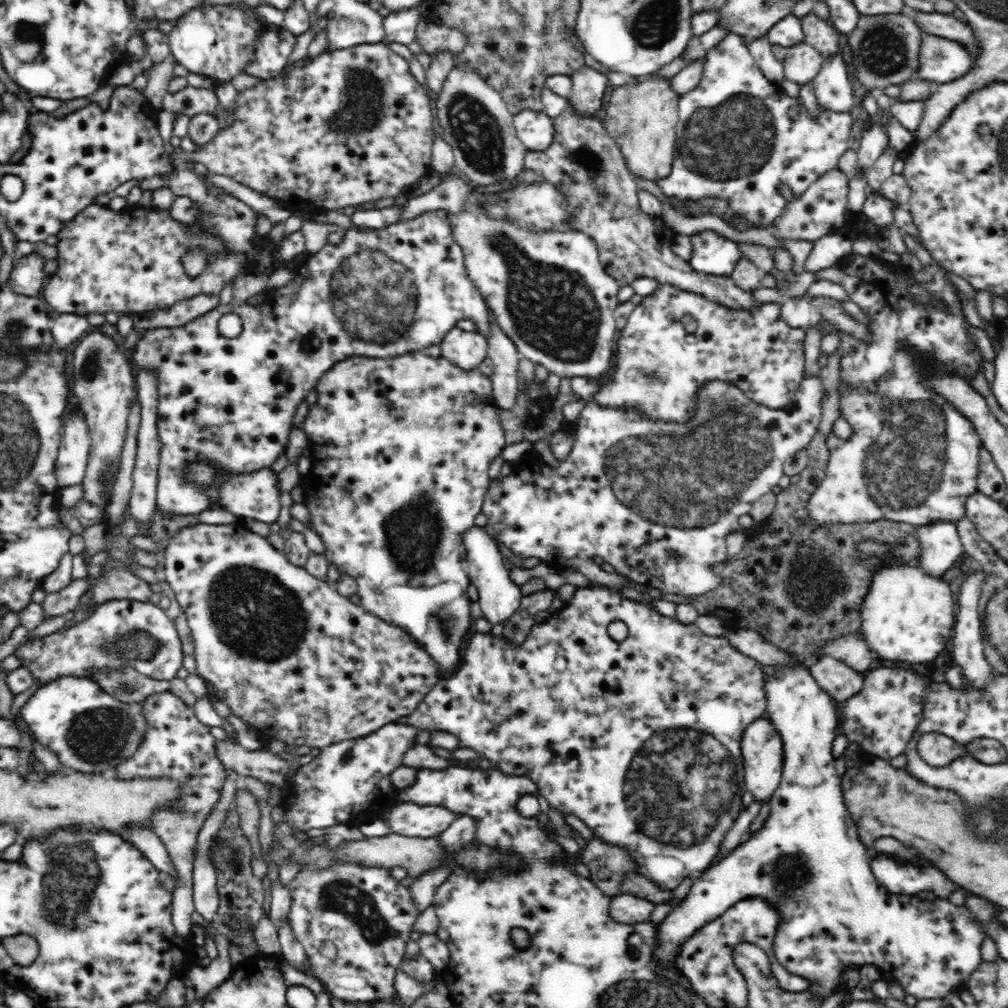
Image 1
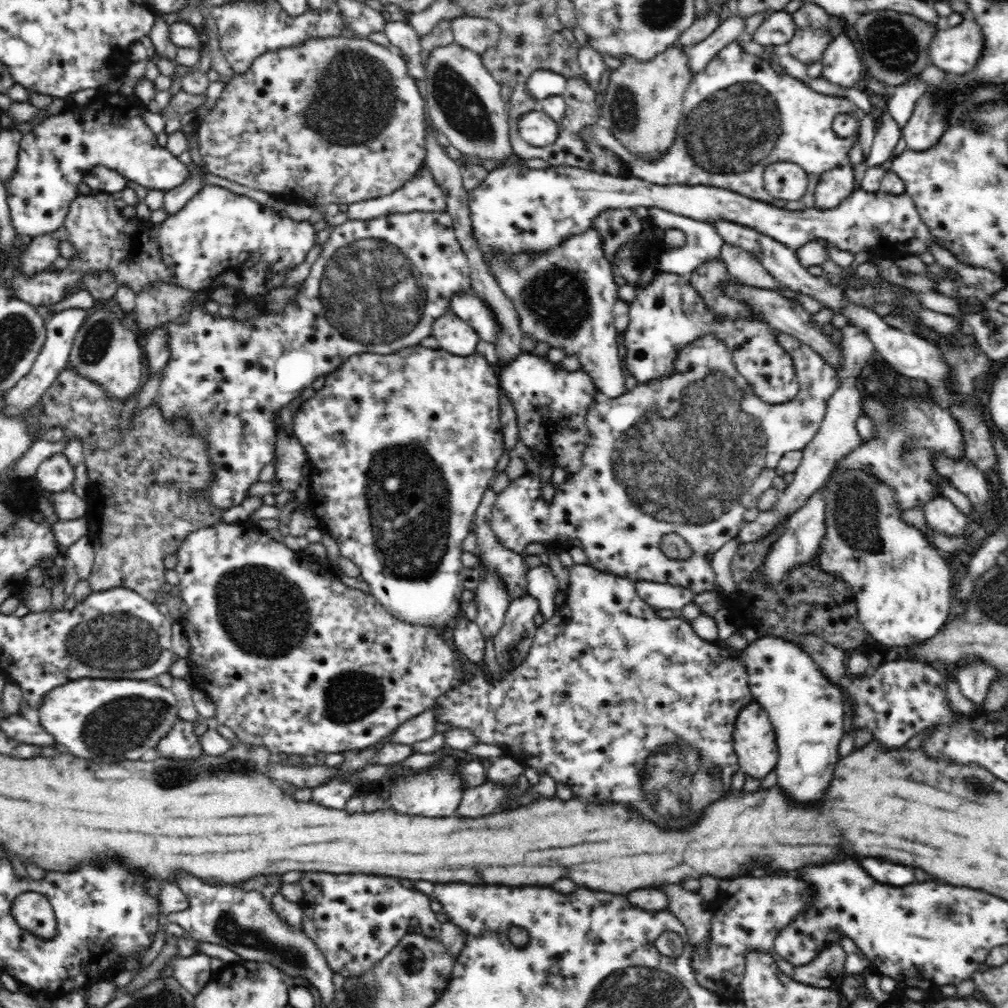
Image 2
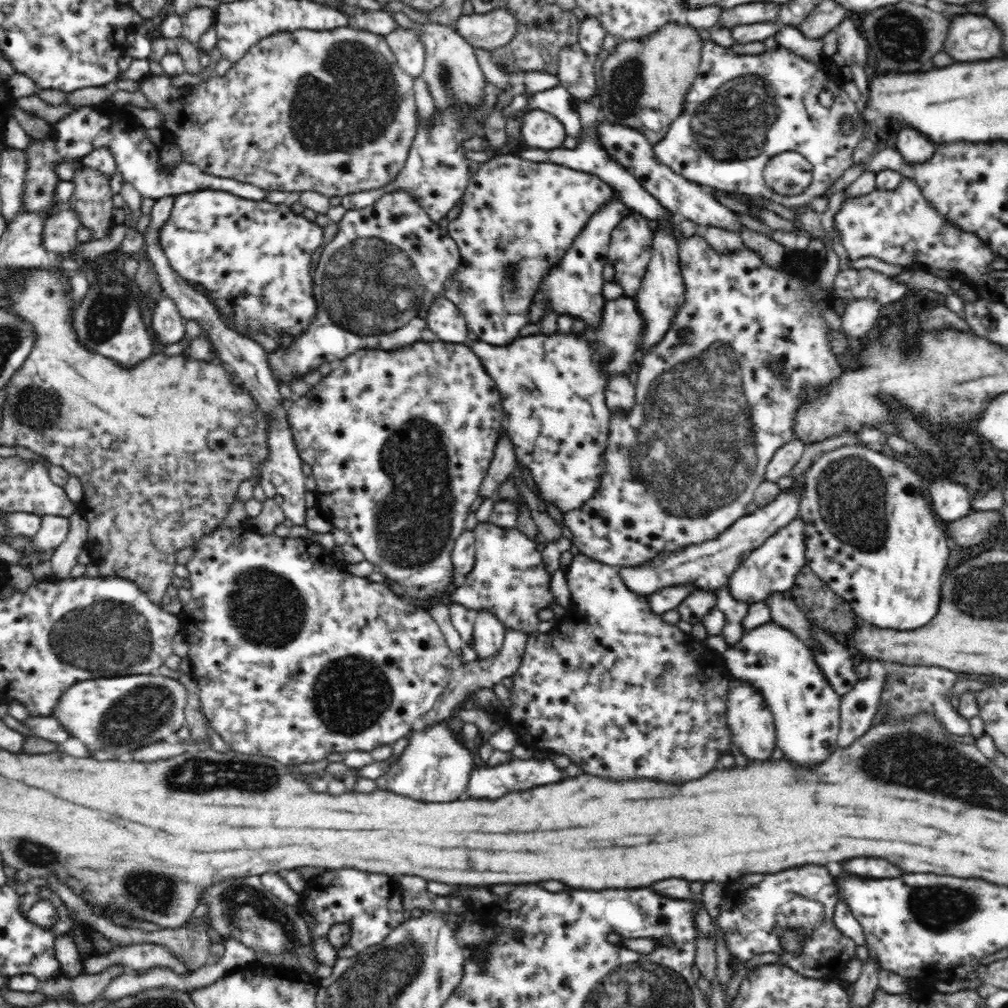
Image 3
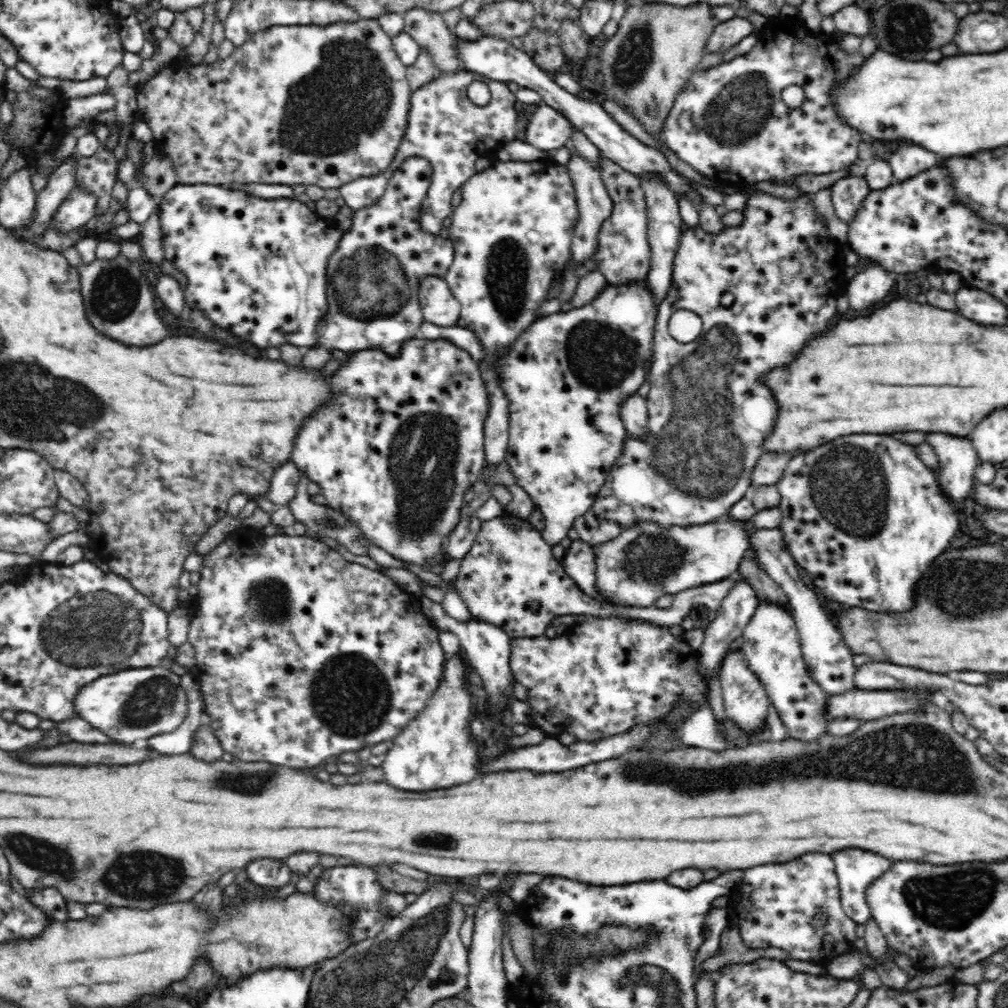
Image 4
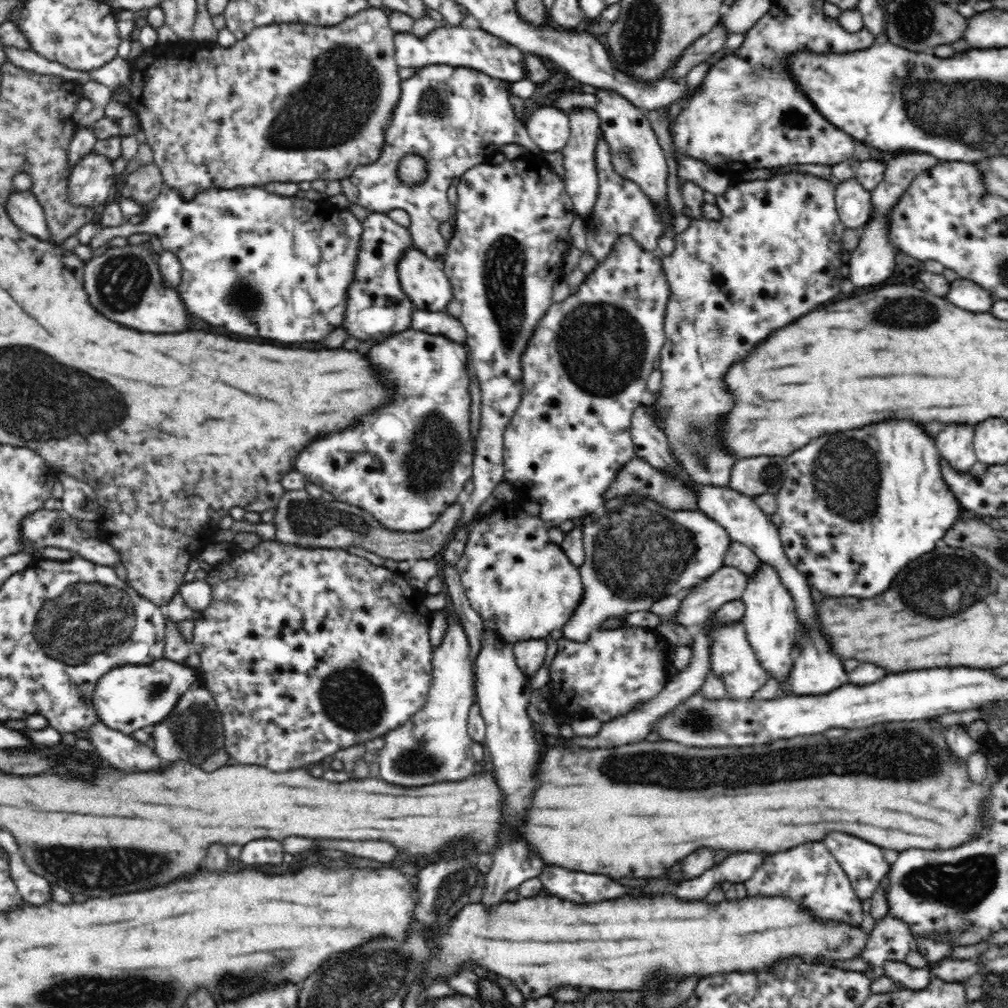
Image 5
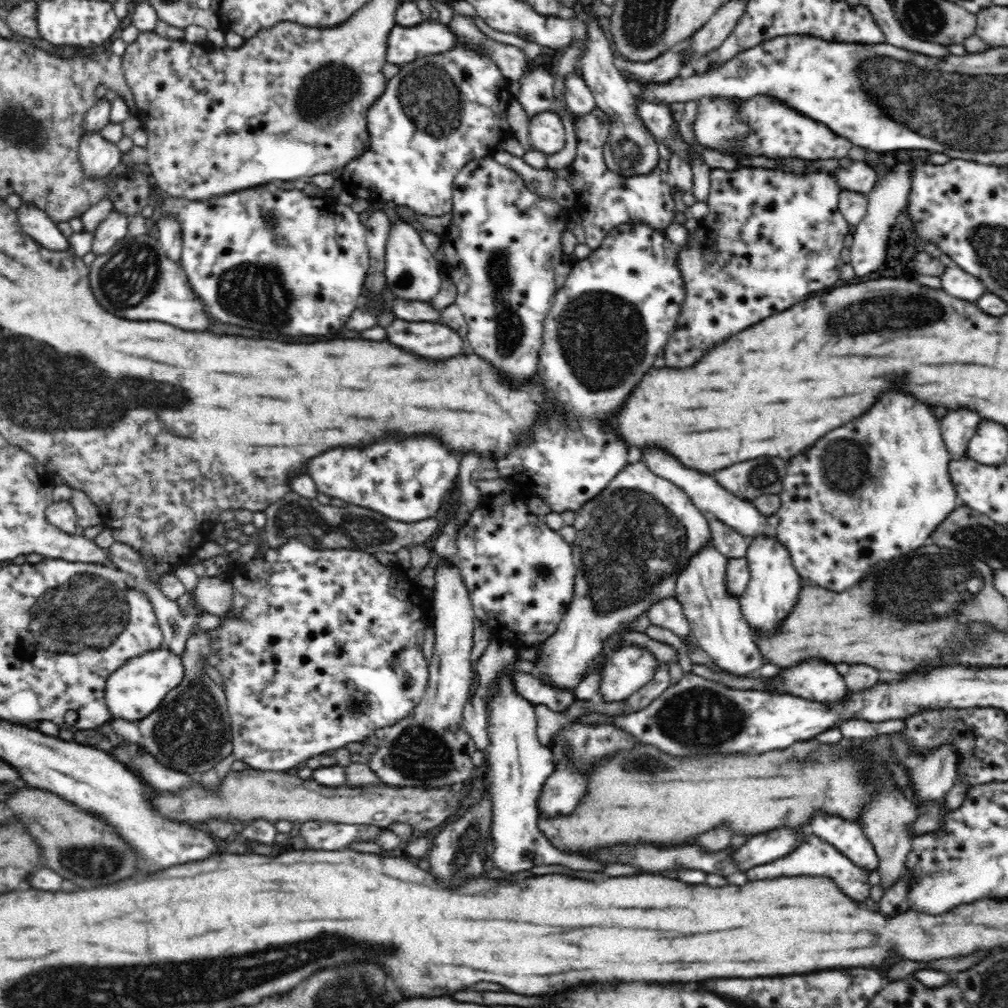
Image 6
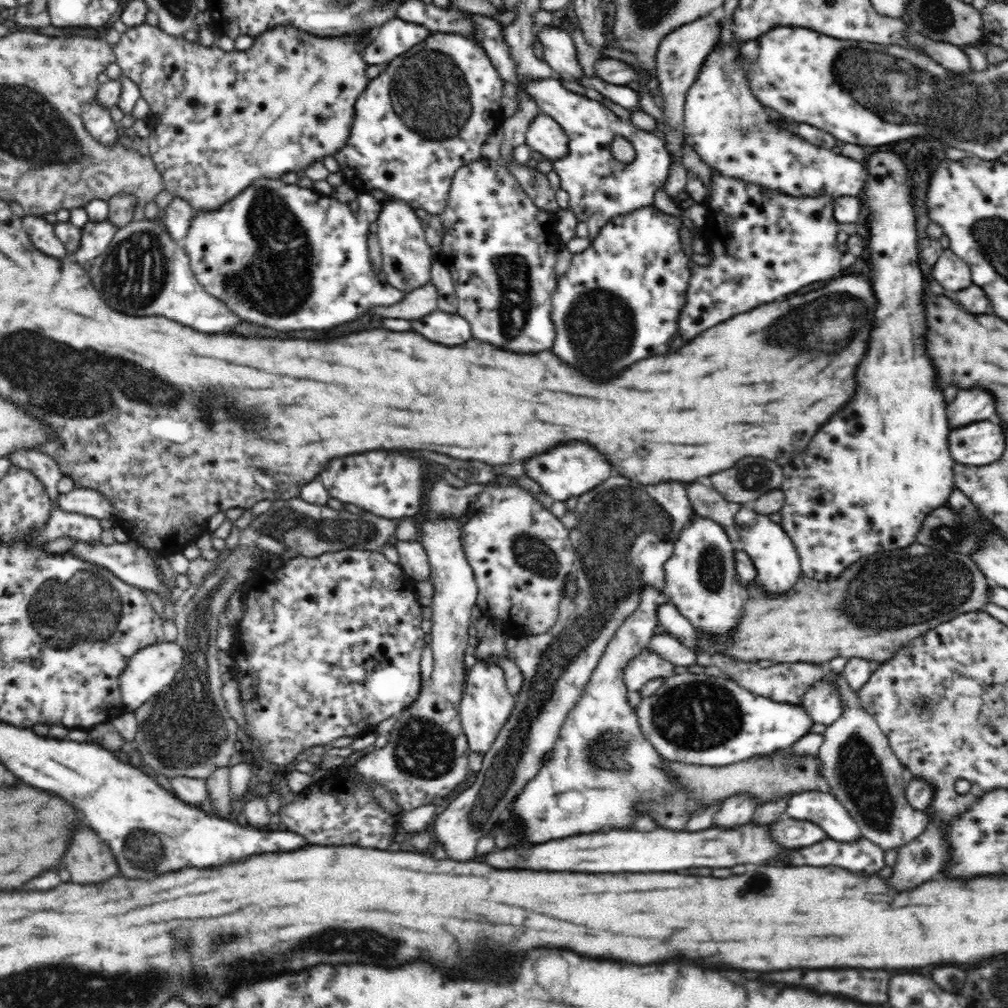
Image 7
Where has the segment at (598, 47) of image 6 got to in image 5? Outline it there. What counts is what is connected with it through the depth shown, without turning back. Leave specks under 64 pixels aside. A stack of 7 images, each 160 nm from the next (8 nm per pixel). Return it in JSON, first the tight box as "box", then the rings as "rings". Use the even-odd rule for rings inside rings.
{"box":[595,89,675,234],"rings":[[[597,89],[595,96],[599,104],[596,113],[600,118],[600,128],[605,142],[610,146],[610,159],[616,172],[620,176],[638,183],[638,186],[644,191],[648,198],[651,198],[653,204],[664,213],[663,224],[665,229],[663,234],[668,234],[672,230],[672,221],[675,214],[668,205],[668,166],[666,158],[655,132],[650,127],[647,112],[630,103],[618,93],[606,89]]]}

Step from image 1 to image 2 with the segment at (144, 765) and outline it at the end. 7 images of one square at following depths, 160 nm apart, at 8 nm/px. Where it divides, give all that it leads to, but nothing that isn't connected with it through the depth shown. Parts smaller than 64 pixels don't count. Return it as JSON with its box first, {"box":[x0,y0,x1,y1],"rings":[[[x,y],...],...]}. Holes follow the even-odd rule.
{"box":[155,718,204,760],"rings":[[[177,718],[173,727],[158,741],[155,746],[159,758],[177,758],[190,760],[204,756],[200,737],[194,734],[194,723]]]}

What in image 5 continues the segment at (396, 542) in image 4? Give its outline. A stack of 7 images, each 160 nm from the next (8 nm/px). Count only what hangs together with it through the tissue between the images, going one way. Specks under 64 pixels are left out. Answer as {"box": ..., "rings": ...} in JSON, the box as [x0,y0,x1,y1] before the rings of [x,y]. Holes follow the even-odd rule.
{"box":[295,330,475,532],"rings":[[[402,330],[386,340],[382,340],[380,344],[374,344],[368,352],[370,364],[376,368],[376,372],[382,374],[384,382],[388,386],[392,386],[394,394],[388,398],[388,402],[384,406],[380,406],[378,410],[372,410],[370,414],[366,414],[366,418],[352,428],[342,429],[340,432],[334,434],[326,434],[314,442],[310,442],[310,446],[302,449],[296,458],[295,469],[305,476],[305,480],[312,484],[321,486],[326,492],[331,492],[338,502],[344,502],[352,506],[361,508],[364,512],[370,514],[382,526],[395,530],[396,532],[418,532],[430,528],[438,520],[438,516],[448,510],[454,503],[461,501],[464,498],[464,484],[468,482],[473,476],[473,458],[475,451],[475,444],[472,441],[472,434],[470,433],[470,376],[466,371],[467,352],[463,345],[446,338],[440,334],[428,334],[426,331]]]}

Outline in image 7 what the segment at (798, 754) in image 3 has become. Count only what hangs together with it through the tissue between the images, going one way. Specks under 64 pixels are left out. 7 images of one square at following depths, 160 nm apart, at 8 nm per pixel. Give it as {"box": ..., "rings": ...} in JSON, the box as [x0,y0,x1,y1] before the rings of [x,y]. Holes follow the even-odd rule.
{"box":[734,504,803,595],"rings":[[[745,504],[740,505],[738,512],[734,514],[734,528],[738,531],[739,548],[742,548],[744,553],[752,559],[752,563],[754,563],[754,567],[758,572],[754,582],[758,583],[768,595],[786,595],[799,582],[799,578],[803,576],[803,573],[798,551],[781,524],[774,523],[768,518],[768,515],[760,514],[751,505]]]}

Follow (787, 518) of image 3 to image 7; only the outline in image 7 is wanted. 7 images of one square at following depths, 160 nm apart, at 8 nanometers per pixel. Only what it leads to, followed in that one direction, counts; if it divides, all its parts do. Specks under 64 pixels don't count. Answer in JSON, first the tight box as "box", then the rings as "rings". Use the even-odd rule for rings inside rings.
{"box":[434,473,695,860],"rings":[[[614,473],[602,484],[579,496],[574,513],[576,522],[574,528],[569,529],[569,539],[577,555],[572,572],[576,573],[574,579],[578,592],[561,602],[558,621],[550,631],[508,637],[505,643],[505,648],[513,656],[512,660],[522,671],[522,689],[516,696],[516,706],[510,718],[498,733],[490,750],[485,752],[482,767],[476,772],[474,786],[462,792],[434,822],[434,836],[444,846],[450,860],[474,860],[478,838],[490,834],[496,822],[506,818],[506,814],[510,812],[506,806],[512,804],[526,783],[536,776],[544,764],[544,754],[552,750],[568,713],[582,697],[606,644],[612,640],[624,620],[638,608],[645,587],[650,585],[656,591],[663,591],[664,564],[674,553],[674,542],[678,540],[682,528],[690,526],[695,510],[686,494],[686,484],[682,482],[643,485]]]}

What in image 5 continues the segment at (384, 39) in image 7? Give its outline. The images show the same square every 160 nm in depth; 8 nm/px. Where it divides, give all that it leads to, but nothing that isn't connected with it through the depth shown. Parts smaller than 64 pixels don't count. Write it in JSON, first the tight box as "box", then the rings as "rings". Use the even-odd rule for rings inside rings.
{"box":[394,26,528,83],"rings":[[[461,26],[436,27],[424,38],[408,33],[396,33],[394,36],[394,58],[399,67],[424,67],[434,64],[464,66],[489,75],[491,78],[509,83],[528,79],[524,69],[526,53],[517,46],[495,37],[482,29],[468,29]]]}

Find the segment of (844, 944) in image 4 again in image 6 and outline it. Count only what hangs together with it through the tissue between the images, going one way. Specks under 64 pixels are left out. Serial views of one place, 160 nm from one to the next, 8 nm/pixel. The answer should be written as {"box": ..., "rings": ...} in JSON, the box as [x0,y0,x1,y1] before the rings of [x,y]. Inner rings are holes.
{"box":[746,834,870,902],"rings":[[[808,834],[802,838],[804,842],[790,852],[784,858],[778,858],[776,862],[770,862],[766,866],[756,866],[750,872],[746,872],[748,880],[766,880],[766,878],[778,878],[778,876],[798,876],[798,874],[810,874],[810,876],[826,876],[832,878],[832,882],[844,890],[844,894],[848,898],[854,898],[856,902],[864,902],[868,898],[870,886],[868,886],[868,874],[860,868],[854,868],[849,858],[840,854],[834,846],[830,846],[828,842],[822,842],[822,838]]]}

